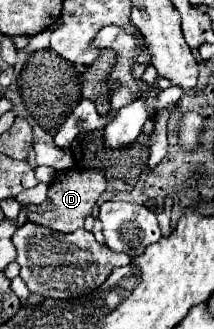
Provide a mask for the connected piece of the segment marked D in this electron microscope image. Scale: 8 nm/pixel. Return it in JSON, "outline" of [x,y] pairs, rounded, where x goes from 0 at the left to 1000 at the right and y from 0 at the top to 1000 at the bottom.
{"outline":[[[332,517],[332,529],[313,529],[304,541],[266,541],[257,553],[238,553],[220,584],[220,602],[238,608],[238,632],[201,650],[136,650],[126,669],[192,687],[229,687],[266,705],[341,705],[360,693],[388,693],[397,663],[425,650],[444,614],[491,584],[491,571],[500,571],[500,547],[472,529],[472,517]]]}

